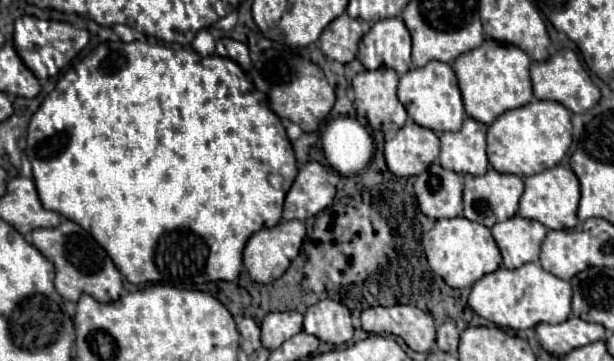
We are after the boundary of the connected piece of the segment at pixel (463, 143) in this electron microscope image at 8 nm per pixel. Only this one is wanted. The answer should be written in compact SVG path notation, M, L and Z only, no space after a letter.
M471 117L463 121L461 131L443 133L441 155L439 155L441 167L455 173L483 175L489 165L485 155L485 133L487 133L487 125Z

